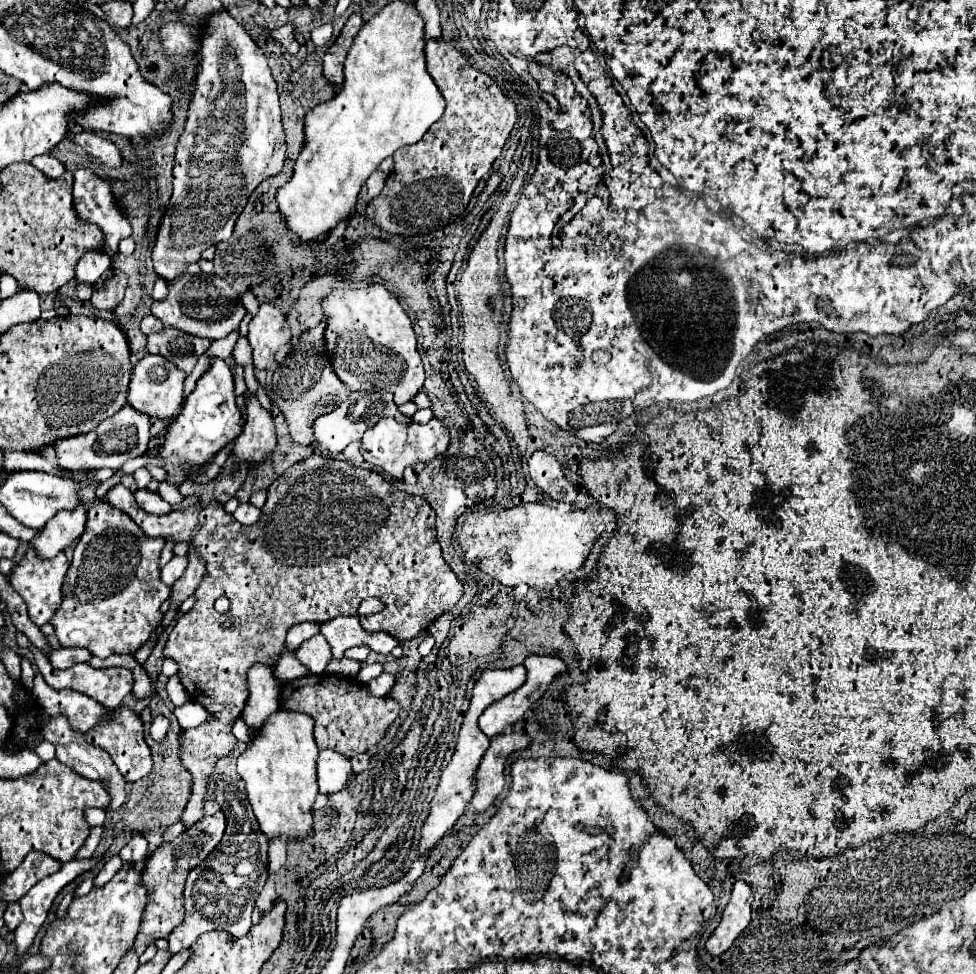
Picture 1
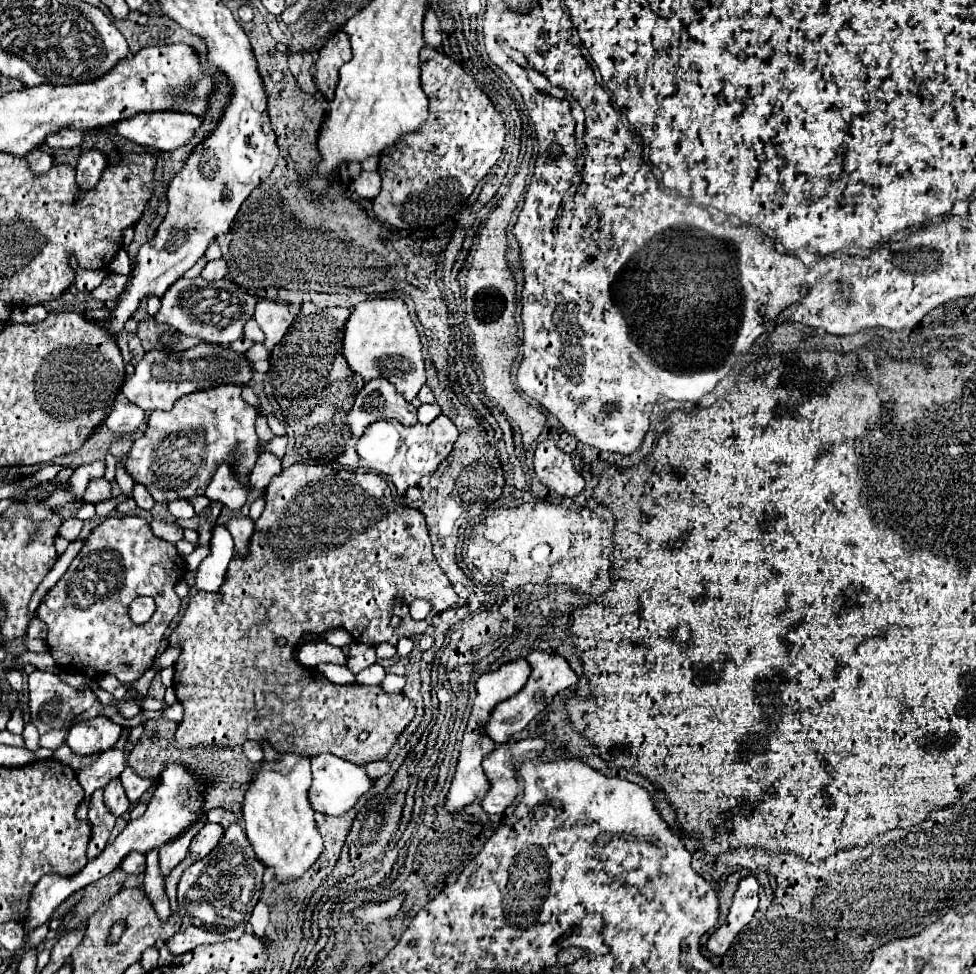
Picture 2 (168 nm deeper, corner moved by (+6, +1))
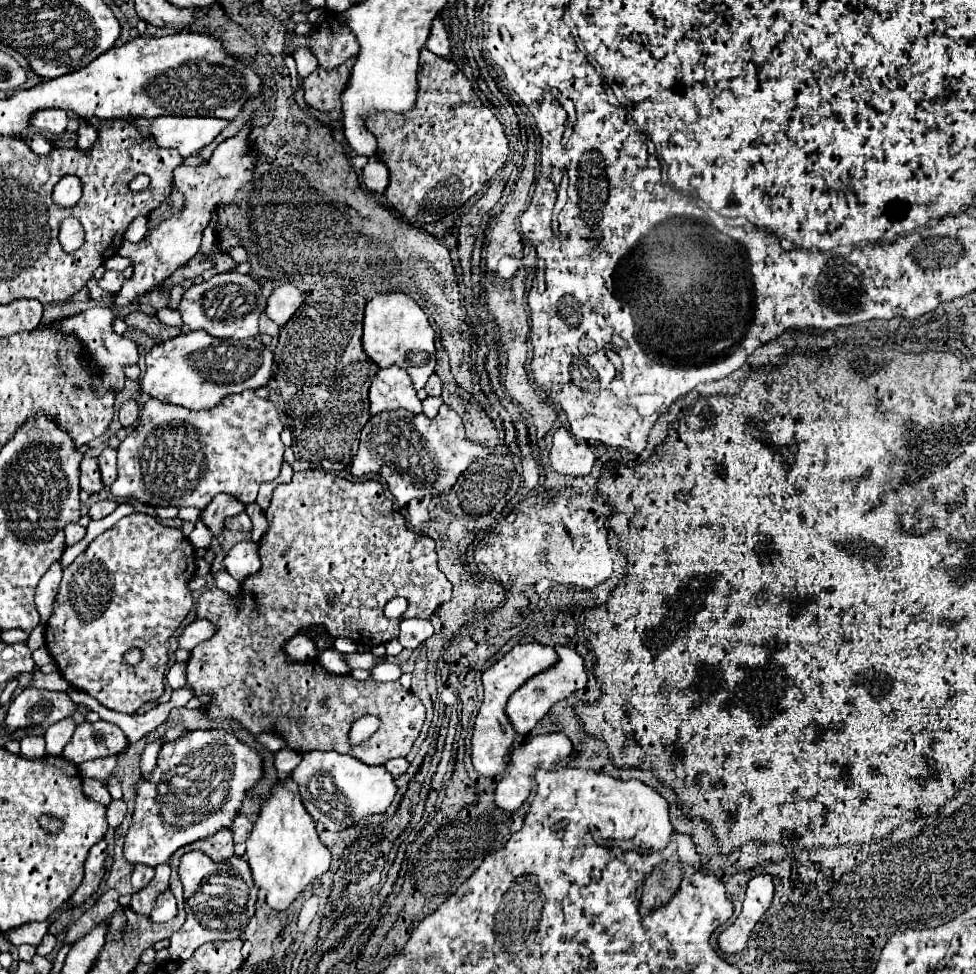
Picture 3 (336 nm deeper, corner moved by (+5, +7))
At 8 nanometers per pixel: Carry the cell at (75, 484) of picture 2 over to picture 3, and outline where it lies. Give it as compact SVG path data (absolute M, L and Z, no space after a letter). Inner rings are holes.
M106 447L98 459L100 469L102 469L102 481L104 485L112 485L116 479L116 449Z

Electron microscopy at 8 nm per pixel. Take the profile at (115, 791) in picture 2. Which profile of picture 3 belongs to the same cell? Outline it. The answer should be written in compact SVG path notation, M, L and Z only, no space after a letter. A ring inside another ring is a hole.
M112 799L110 805L106 807L106 819L108 819L108 825L110 825L112 829L118 827L118 825L122 823L124 815L126 815L126 803L124 803L124 799Z

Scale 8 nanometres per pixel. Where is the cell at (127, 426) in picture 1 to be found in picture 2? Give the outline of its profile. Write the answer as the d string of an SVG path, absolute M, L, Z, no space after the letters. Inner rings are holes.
M119 395L119 399L115 401L113 411L105 423L119 437L129 437L139 429L143 419L145 419L145 411L141 407L137 407L135 403L127 401L123 395Z

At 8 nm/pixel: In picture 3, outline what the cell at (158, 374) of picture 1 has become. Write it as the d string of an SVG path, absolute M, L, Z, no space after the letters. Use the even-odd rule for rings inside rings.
M188 331L174 339L156 343L146 353L146 373L134 399L154 397L164 403L182 405L188 409L210 409L230 393L256 389L272 377L272 351L254 339L214 339L204 331Z

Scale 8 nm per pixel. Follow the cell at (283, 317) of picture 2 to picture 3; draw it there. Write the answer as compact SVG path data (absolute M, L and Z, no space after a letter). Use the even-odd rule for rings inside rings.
M280 285L278 289L272 291L266 303L266 315L272 319L278 327L284 327L286 321L296 313L296 309L302 305L304 293L298 291L294 285Z

